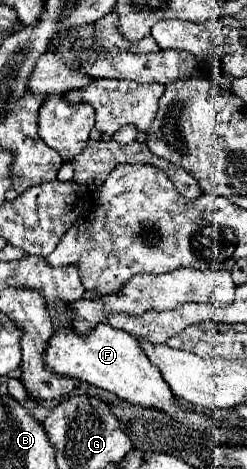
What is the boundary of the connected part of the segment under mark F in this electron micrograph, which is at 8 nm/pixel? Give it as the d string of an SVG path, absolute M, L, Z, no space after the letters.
M98 323L88 333L80 333L74 327L62 325L48 339L44 359L46 359L44 361L46 367L58 375L82 379L86 383L92 383L92 385L102 387L106 391L112 391L118 397L122 397L130 403L142 405L142 407L162 409L162 411L170 413L172 417L176 417L178 421L182 421L194 429L202 429L202 431L214 431L216 429L214 419L174 405L174 395L170 393L170 387L164 383L158 367L152 365L150 359L142 353L136 339L122 329L110 327L108 323Z

